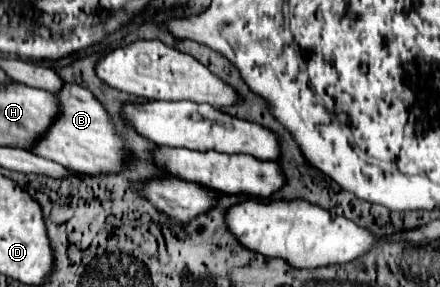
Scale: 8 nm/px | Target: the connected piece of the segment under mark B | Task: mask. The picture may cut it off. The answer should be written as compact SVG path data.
M64 83L62 89L54 93L54 97L58 103L58 115L52 119L50 129L28 151L78 173L122 169L126 157L124 143L116 137L110 117L106 115L104 107L94 99L94 95L76 83Z

